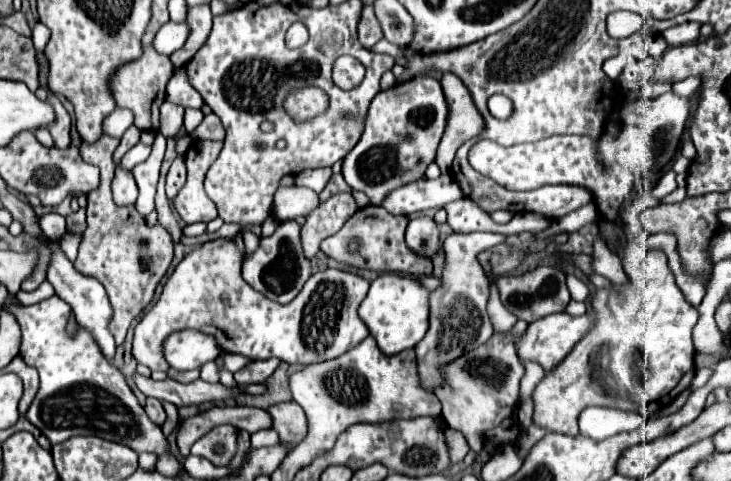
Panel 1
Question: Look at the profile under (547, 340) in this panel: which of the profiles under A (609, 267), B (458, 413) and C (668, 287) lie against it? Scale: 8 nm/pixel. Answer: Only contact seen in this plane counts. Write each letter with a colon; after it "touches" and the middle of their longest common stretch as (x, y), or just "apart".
A: apart
B: touches (516, 351)
C: touches (577, 343)

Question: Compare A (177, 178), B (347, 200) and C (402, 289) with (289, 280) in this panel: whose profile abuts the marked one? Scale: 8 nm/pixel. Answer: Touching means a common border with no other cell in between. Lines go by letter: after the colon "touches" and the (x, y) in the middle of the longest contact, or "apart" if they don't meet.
A: apart
B: touches (302, 246)
C: apart

